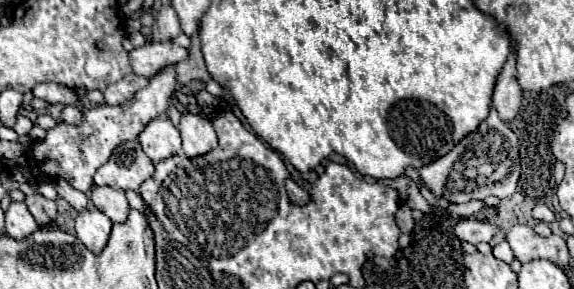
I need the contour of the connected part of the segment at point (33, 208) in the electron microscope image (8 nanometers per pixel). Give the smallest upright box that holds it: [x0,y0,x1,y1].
[26,194,58,226]

